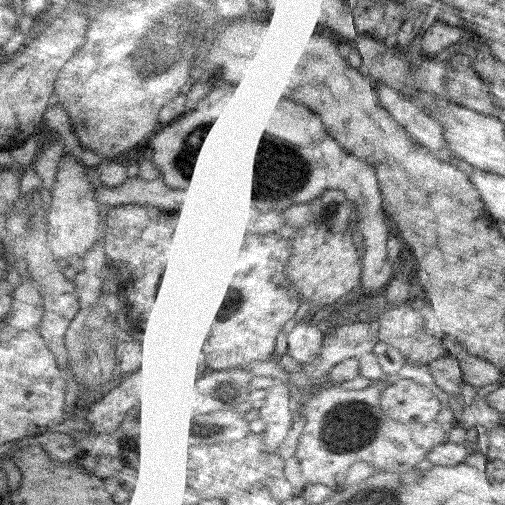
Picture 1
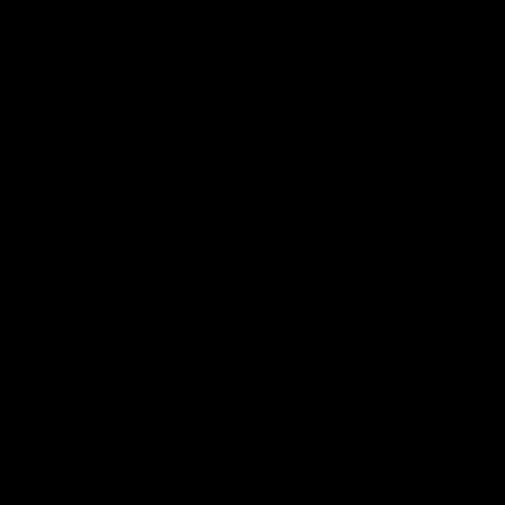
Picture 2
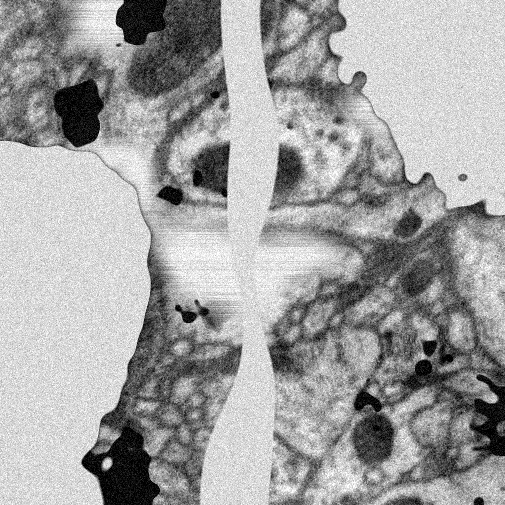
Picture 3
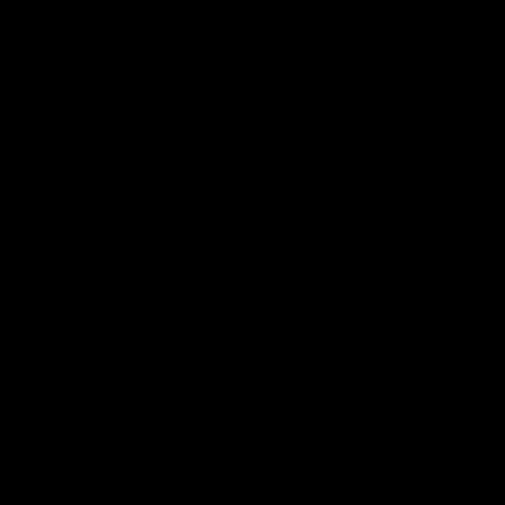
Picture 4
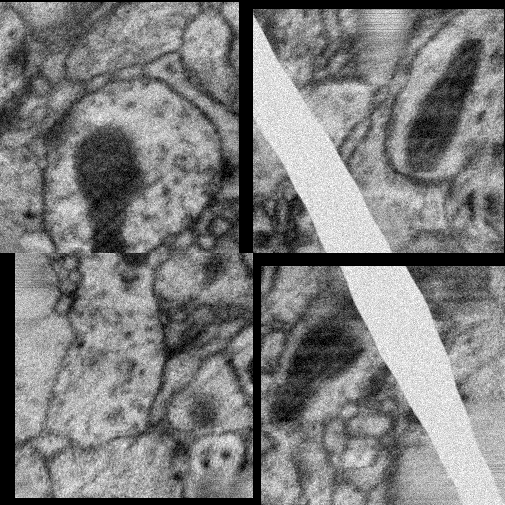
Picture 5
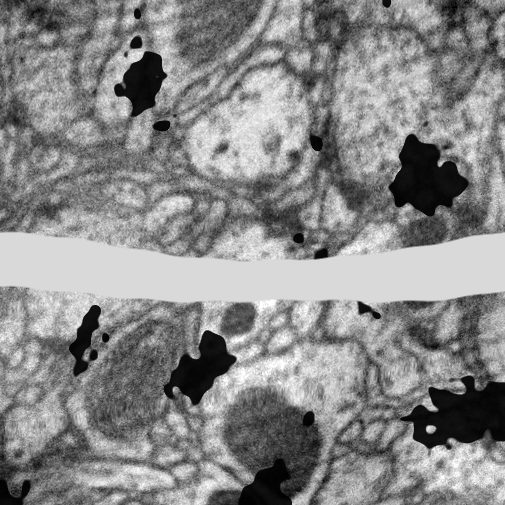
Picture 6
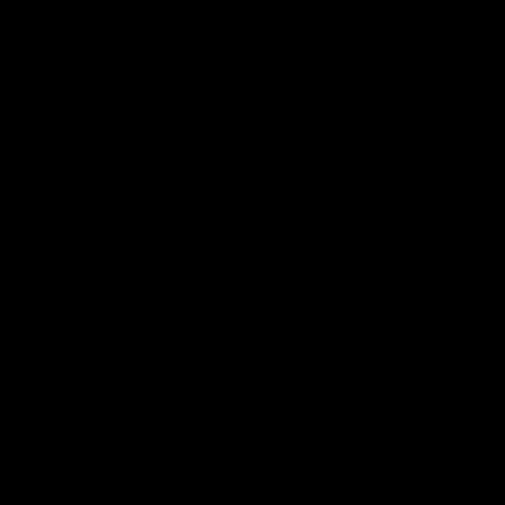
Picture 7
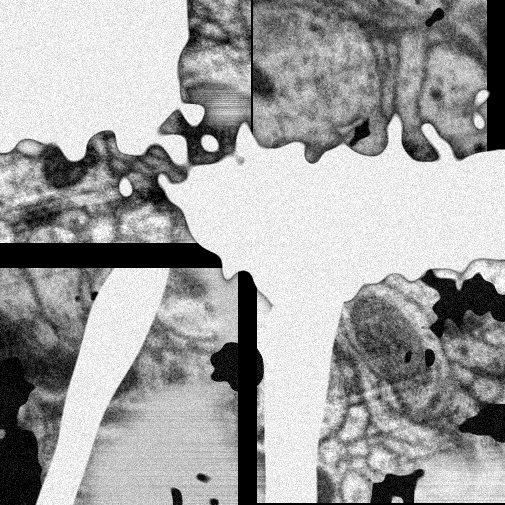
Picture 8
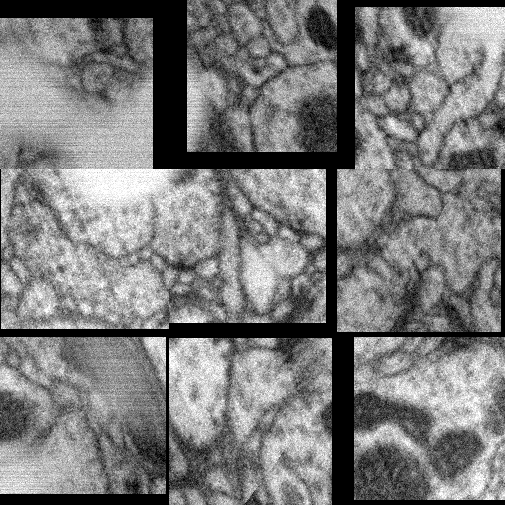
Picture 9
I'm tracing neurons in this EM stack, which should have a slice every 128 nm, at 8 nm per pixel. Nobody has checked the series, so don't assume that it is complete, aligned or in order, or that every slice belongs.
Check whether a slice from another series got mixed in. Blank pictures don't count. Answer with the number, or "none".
5

